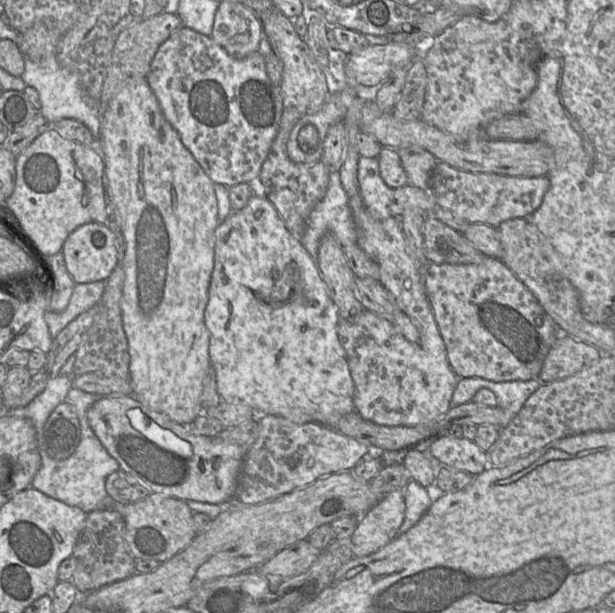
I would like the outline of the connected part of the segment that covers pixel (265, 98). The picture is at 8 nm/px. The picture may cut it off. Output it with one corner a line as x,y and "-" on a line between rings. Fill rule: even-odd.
180,26
157,50
146,78
165,118
214,183
232,187
250,183
259,177
283,112
280,88
273,85
268,77
264,57
259,51
237,60
216,44
211,36

